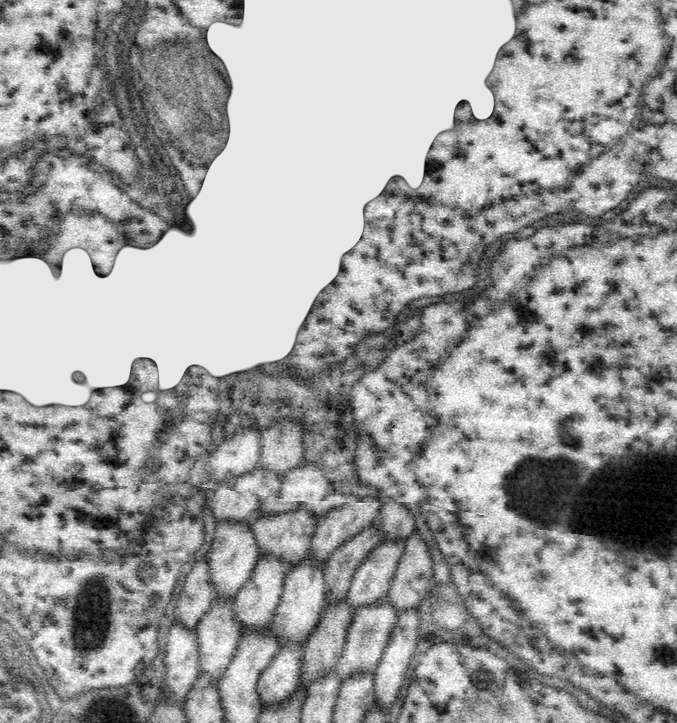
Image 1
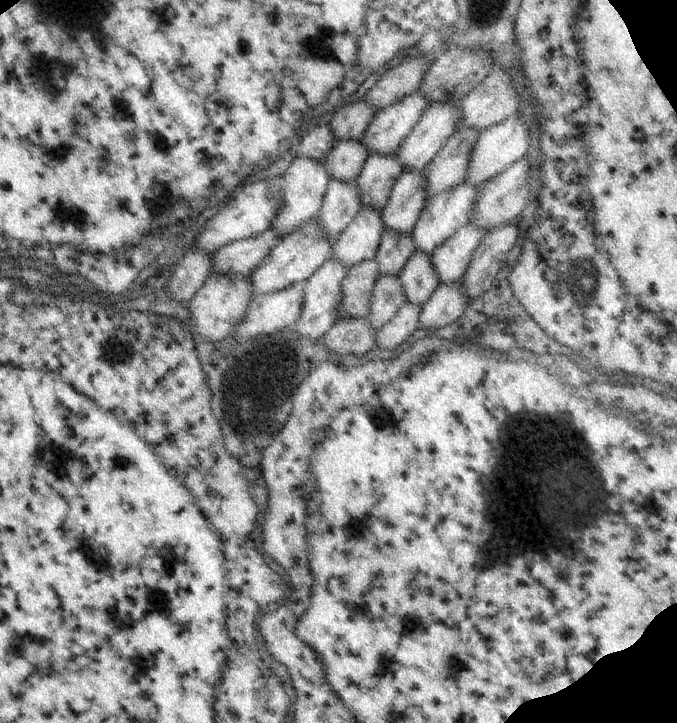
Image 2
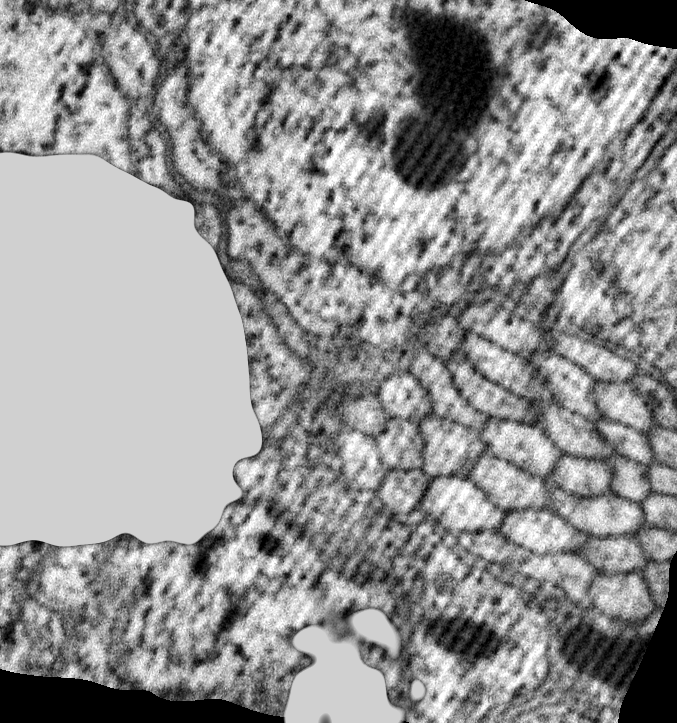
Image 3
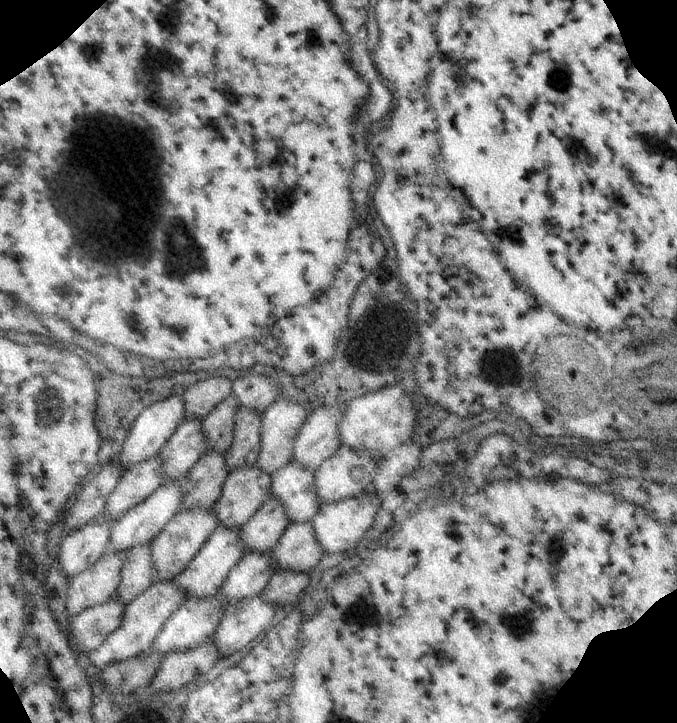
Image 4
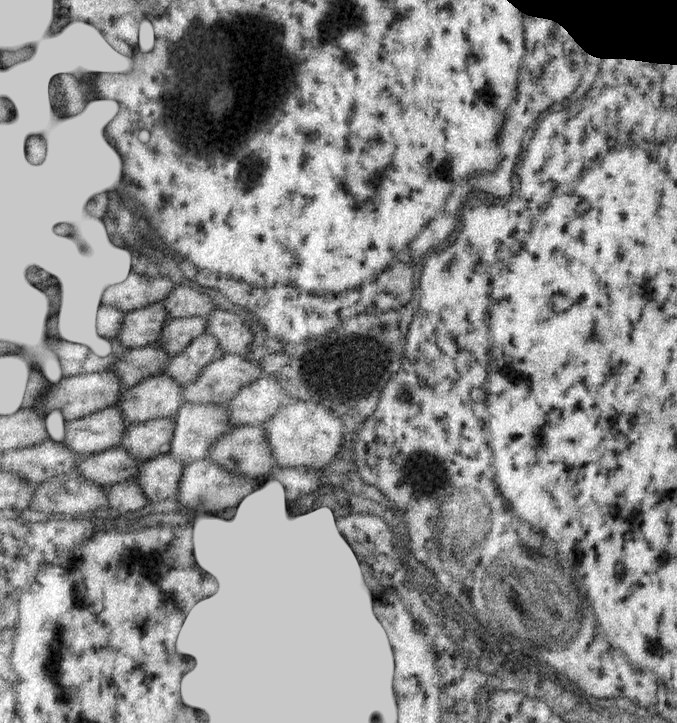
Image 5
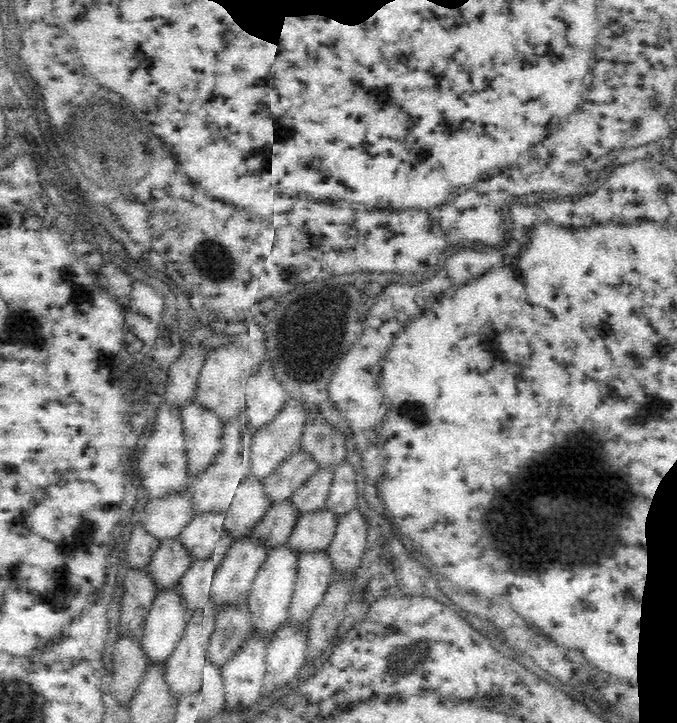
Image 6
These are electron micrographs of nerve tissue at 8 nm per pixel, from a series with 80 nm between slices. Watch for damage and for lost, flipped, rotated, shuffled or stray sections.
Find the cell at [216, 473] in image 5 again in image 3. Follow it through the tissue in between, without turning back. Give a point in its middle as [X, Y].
[403, 491]

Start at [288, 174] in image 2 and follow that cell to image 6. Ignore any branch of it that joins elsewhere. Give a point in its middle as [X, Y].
[164, 520]

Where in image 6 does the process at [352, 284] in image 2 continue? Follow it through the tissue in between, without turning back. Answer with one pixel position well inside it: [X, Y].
[295, 474]

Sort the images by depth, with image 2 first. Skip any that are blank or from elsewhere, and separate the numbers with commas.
2, 6, 5, 4, 1, 3

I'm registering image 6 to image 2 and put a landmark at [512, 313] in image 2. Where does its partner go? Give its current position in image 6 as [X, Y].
[393, 578]

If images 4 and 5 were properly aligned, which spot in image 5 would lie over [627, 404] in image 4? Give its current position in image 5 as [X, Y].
[487, 579]

